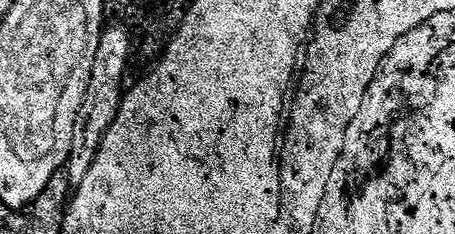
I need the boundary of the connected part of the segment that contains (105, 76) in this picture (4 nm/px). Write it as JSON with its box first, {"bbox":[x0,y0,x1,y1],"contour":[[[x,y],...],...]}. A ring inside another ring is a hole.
{"bbox":[67,23,133,187],"contour":[[[113,23],[102,32],[99,51],[95,55],[95,63],[91,71],[91,79],[87,87],[87,95],[83,99],[83,107],[77,116],[77,127],[80,136],[71,139],[71,151],[67,162],[67,181],[70,186],[76,187],[87,179],[87,171],[91,171],[91,165],[99,155],[99,147],[111,127],[111,123],[117,118],[117,112],[121,106],[125,72],[129,69],[129,52],[133,49],[133,41],[130,30],[124,24]]]}

